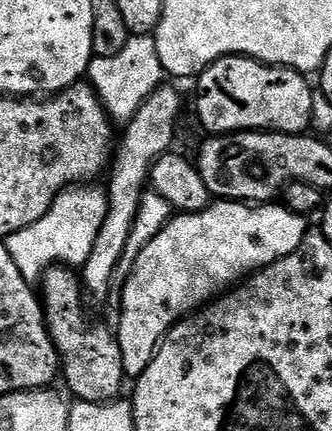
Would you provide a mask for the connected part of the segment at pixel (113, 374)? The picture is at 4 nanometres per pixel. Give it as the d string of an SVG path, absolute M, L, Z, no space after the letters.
M61 265L47 270L40 280L40 302L46 317L46 330L49 331L50 340L58 350L61 374L64 379L66 375L66 387L74 394L73 398L83 403L109 403L117 400L121 396L118 394L122 391L122 382L127 382L128 379L118 337L111 328L109 331L102 323L90 324L90 319L86 316L85 309L82 308L84 292L81 278L73 270Z

